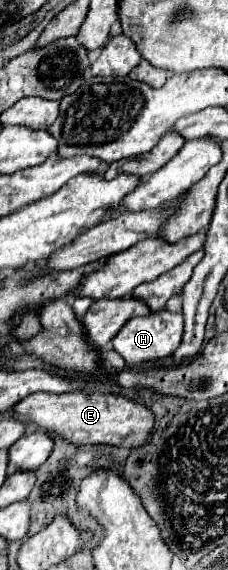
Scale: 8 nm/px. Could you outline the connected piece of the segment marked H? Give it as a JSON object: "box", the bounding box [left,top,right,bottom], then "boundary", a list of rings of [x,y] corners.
{"box":[113,309,183,367],"boundary":[[[161,309],[157,313],[133,317],[131,321],[127,321],[113,337],[113,349],[125,359],[129,367],[135,367],[147,361],[159,361],[173,355],[175,349],[181,345],[181,337],[183,337],[183,315],[171,313],[169,309]]]}

